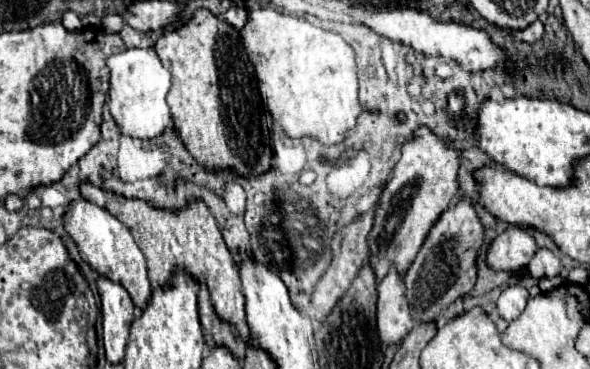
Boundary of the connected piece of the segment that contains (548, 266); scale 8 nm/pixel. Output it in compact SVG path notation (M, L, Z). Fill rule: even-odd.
M540 248L534 258L528 264L528 272L532 278L554 278L562 272L562 262L556 254L552 254L548 248Z

